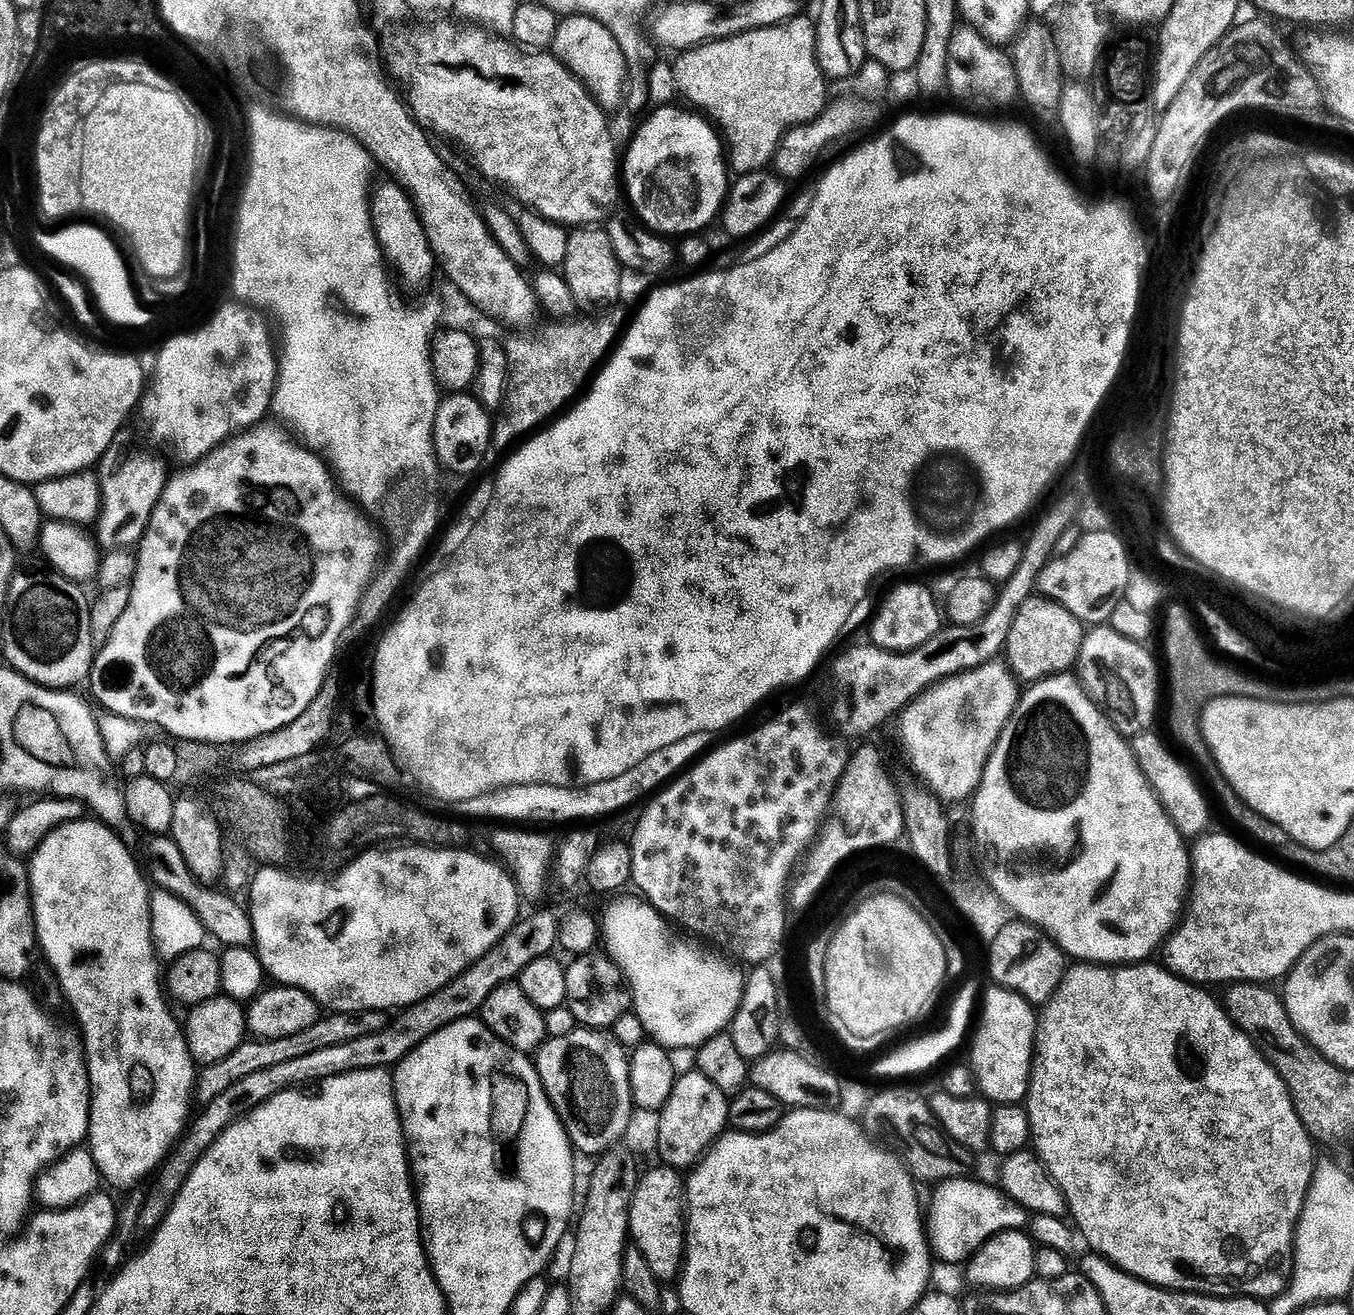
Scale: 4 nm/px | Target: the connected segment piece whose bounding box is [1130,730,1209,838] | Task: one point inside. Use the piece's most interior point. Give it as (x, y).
(1179, 795)

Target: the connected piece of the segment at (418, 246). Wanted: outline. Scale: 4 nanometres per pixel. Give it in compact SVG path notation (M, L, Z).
M388 178L385 184L371 189L370 211L376 241L379 242L391 267L395 271L397 268L402 275L409 276L414 283L422 283L435 268L438 268L438 261L411 193L395 179Z

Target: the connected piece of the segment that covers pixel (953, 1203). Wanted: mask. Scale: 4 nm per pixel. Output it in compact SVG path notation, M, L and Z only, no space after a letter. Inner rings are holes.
M961 1178L958 1180L946 1180L935 1189L932 1196L932 1224L930 1220L930 1244L937 1257L940 1256L948 1264L960 1264L972 1259L972 1256L980 1249L986 1241L998 1235L1000 1232L1014 1232L1024 1230L1029 1227L1030 1213L1018 1202L1014 1202L1010 1197L1004 1195L999 1187L991 1188L988 1184L983 1184L983 1179L968 1180Z

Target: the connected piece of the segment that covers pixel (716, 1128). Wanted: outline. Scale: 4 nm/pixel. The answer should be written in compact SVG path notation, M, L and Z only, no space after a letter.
M689 1070L688 1073L677 1075L676 1085L666 1102L666 1106L660 1109L658 1119L660 1125L656 1128L656 1148L660 1151L660 1156L665 1165L677 1170L688 1170L700 1163L704 1158L704 1153L724 1135L728 1128L728 1102L729 1097L724 1095L706 1074L695 1070Z

